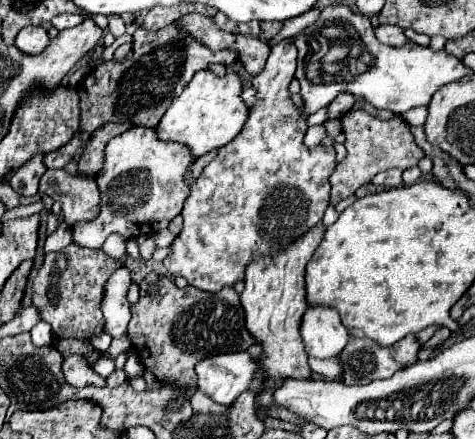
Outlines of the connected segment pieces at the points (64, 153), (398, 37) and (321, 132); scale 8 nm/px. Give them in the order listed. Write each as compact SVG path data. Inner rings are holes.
M75 134L75 138L69 144L65 144L63 148L59 148L55 152L49 152L43 158L43 162L47 168L63 168L77 154L79 148L81 148L81 138L79 138L79 134Z
M379 26L377 36L379 36L379 42L389 44L389 46L399 46L399 44L409 42L399 26Z
M311 126L305 134L305 144L307 146L317 146L325 136L327 136L327 130L323 126Z

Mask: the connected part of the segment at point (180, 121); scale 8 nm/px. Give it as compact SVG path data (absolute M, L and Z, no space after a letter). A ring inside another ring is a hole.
M211 70L197 72L163 114L161 122L155 128L157 138L161 142L185 144L191 150L193 158L201 158L203 154L225 146L247 122L247 106L241 100L241 90L241 80L233 72L227 72L223 78L215 76Z

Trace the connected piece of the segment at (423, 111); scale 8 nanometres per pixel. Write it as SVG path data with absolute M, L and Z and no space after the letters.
M416 107L402 115L404 120L412 126L423 126L428 115L427 107Z

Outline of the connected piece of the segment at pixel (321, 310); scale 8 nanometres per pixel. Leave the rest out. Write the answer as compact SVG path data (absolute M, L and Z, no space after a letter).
M307 304L301 320L301 336L307 354L321 360L337 356L349 340L349 332L341 324L339 312L321 304Z

